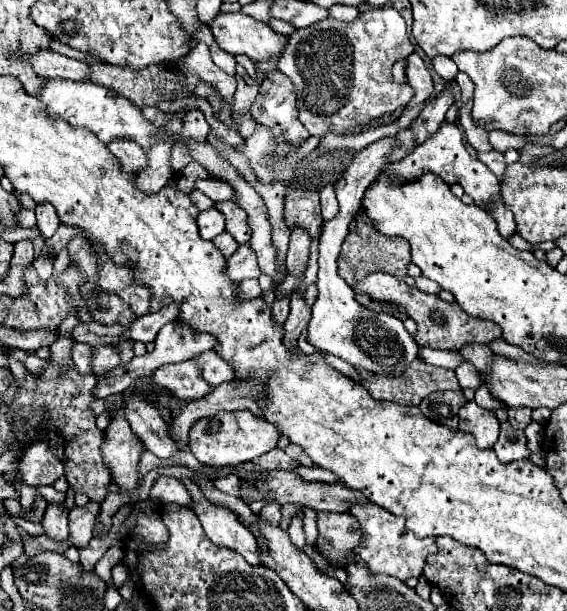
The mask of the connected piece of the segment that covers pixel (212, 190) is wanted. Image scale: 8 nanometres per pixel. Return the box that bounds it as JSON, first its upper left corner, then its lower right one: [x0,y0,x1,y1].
[196,179,234,201]

